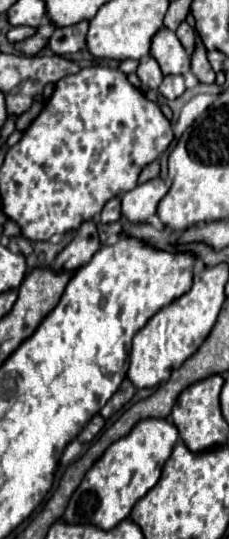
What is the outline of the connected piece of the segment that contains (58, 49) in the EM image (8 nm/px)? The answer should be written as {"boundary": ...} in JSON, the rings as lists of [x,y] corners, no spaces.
{"boundary":[[[88,21],[70,25],[70,27],[60,27],[54,31],[50,37],[50,51],[56,55],[68,55],[76,53],[86,47],[86,31],[88,31]]]}

